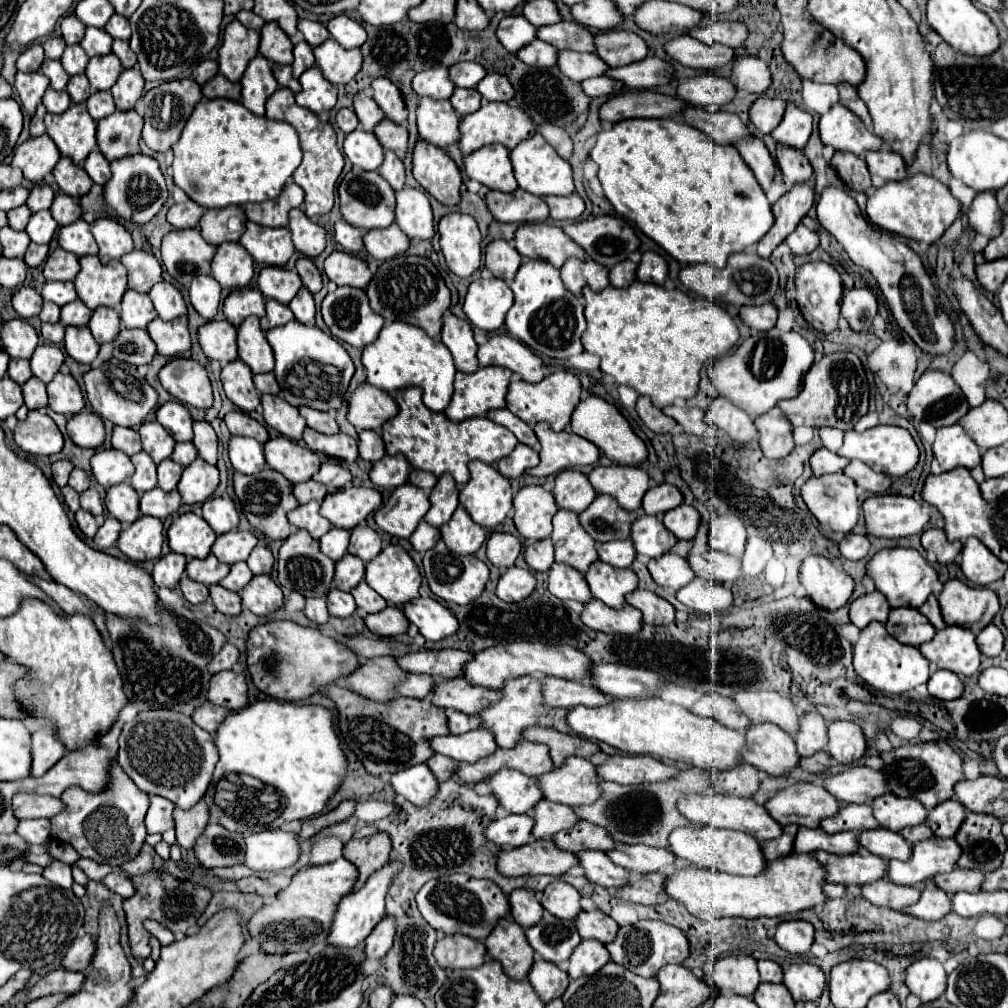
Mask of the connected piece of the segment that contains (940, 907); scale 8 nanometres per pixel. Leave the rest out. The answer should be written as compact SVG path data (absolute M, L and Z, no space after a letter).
M927 880L919 902L903 912L923 920L941 920L951 912L951 896L945 894L941 888L937 888L933 880Z

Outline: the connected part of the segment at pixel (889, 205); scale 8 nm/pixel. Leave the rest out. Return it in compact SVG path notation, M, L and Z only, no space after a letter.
M915 174L899 182L887 182L883 188L875 190L867 198L867 214L873 224L891 234L913 238L917 242L933 244L943 232L959 218L961 202L951 194L951 190L927 174Z

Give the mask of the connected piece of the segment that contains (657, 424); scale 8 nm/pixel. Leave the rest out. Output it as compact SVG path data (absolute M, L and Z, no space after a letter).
M639 396L637 406L635 406L639 418L645 422L645 426L657 434L667 434L673 430L673 426L677 424L673 418L665 416L659 408L651 406L651 400L647 396Z

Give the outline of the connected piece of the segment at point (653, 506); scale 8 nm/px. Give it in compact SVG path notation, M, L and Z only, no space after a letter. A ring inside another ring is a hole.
M665 482L665 484L659 484L651 490L647 490L647 494L643 498L643 512L661 516L671 508L677 508L681 502L683 502L683 496L677 490L677 486Z

